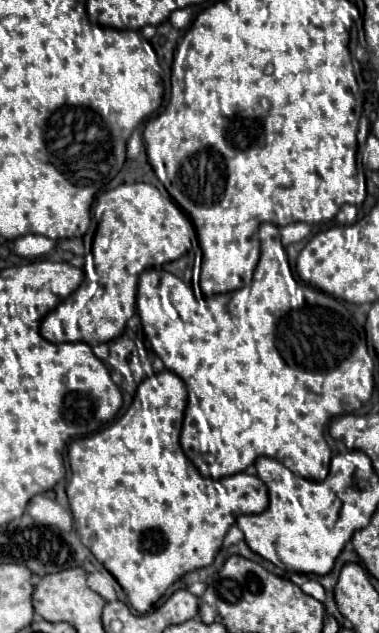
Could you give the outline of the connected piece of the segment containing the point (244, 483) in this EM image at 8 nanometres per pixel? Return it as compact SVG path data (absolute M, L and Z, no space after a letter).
M162 370L150 378L146 378L138 390L136 390L136 398L132 402L132 406L128 408L128 412L114 424L110 424L108 428L104 428L102 432L94 434L94 436L86 436L86 438L78 438L70 444L68 448L68 460L70 468L72 468L72 478L66 486L66 494L68 494L68 500L70 500L70 508L72 508L72 514L74 518L74 528L82 540L84 546L90 548L90 552L96 556L98 562L104 564L104 568L118 580L118 584L122 586L122 590L126 592L132 608L136 612L148 612L162 596L164 592L184 574L192 572L192 570L198 570L198 568L204 568L204 566L210 566L222 546L222 540L228 532L228 528L236 522L236 512L246 512L246 514L260 514L266 510L268 506L268 488L264 486L264 482L258 478L258 476L250 476L246 472L240 472L240 474L234 474L230 478L222 478L222 480L212 480L212 478L204 478L196 466L186 460L182 448L180 448L180 428L182 428L182 418L184 418L184 408L188 404L188 394L186 394L186 386L184 382L170 370Z

